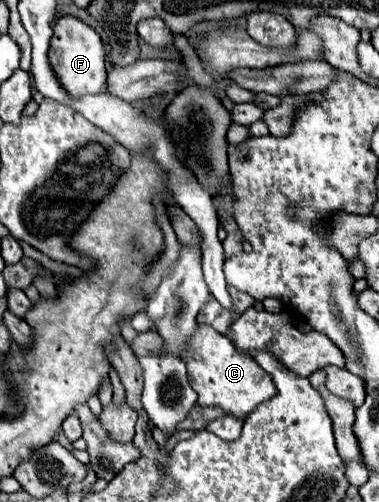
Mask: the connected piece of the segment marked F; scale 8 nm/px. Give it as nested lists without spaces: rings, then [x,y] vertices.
[[[60,17],[54,25],[54,35],[50,39],[50,65],[56,71],[62,87],[72,95],[100,93],[108,81],[106,73],[106,49],[100,35],[76,17]]]

